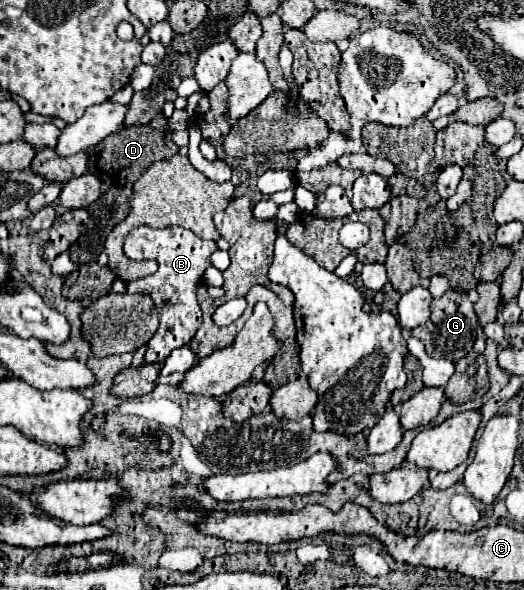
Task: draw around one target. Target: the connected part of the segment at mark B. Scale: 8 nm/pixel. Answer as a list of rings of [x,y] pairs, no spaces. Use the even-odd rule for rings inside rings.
[[[138,226],[126,236],[124,254],[128,258],[138,260],[154,258],[158,262],[158,270],[152,276],[128,282],[128,286],[126,286],[128,294],[150,294],[150,298],[158,310],[160,326],[148,342],[148,348],[144,354],[146,364],[164,362],[166,356],[174,348],[186,346],[192,340],[192,336],[196,334],[196,330],[200,328],[202,312],[196,302],[196,286],[200,284],[204,270],[210,266],[210,256],[216,250],[218,250],[216,244],[198,238],[196,234],[192,234],[192,230],[186,230],[186,228],[154,230],[148,226]],[[164,300],[170,300],[172,304],[166,306],[166,304],[162,304]]]

